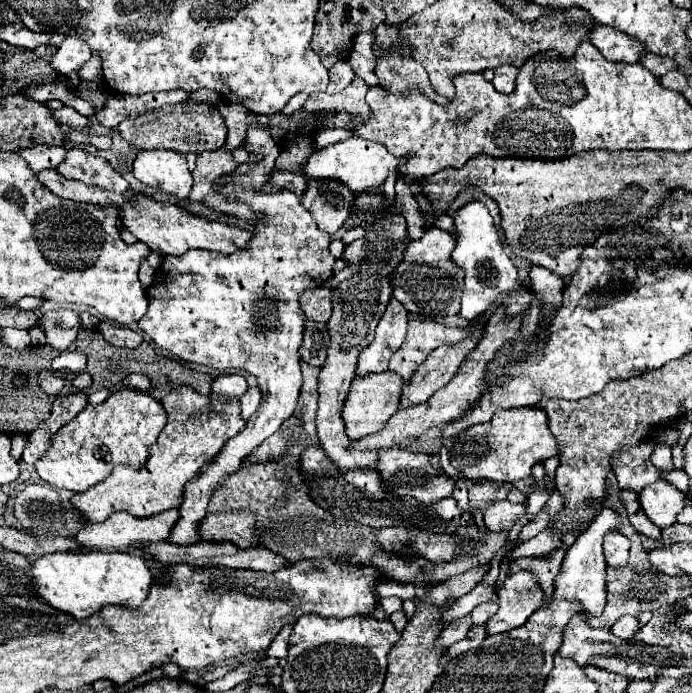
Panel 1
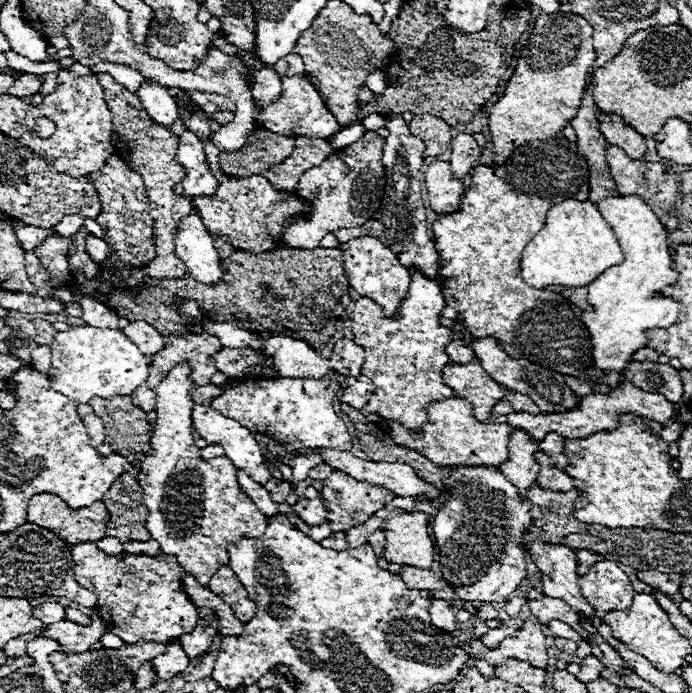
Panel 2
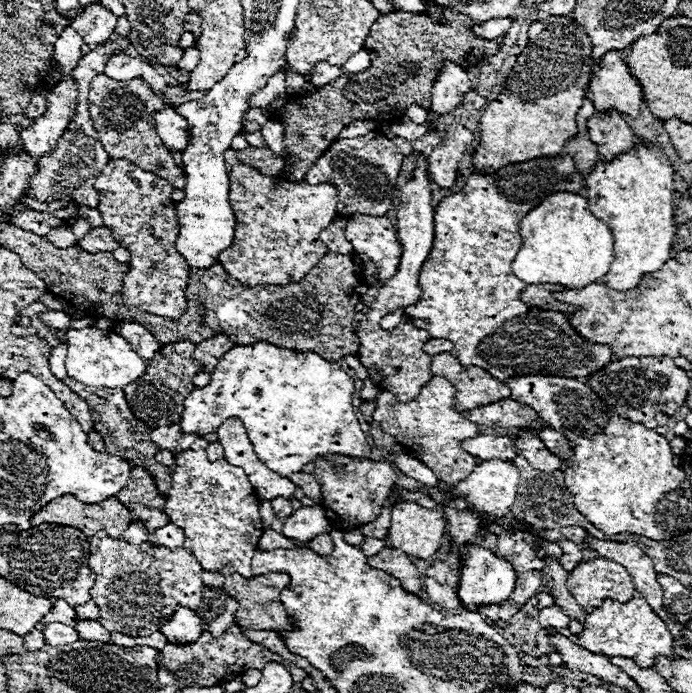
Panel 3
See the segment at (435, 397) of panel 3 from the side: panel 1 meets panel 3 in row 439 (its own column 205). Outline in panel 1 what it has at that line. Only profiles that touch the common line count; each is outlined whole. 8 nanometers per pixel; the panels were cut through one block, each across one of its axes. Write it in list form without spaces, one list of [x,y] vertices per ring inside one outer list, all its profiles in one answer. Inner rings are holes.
[[[178,386],[162,400],[168,412],[168,424],[160,432],[156,444],[150,446],[148,462],[130,468],[126,464],[116,466],[112,474],[100,484],[92,486],[84,494],[74,494],[74,506],[90,520],[102,522],[112,512],[126,510],[134,516],[154,516],[182,504],[184,486],[202,474],[202,468],[216,460],[224,444],[236,436],[246,422],[240,416],[240,398],[224,400],[224,396],[206,396],[194,392],[190,386]]]

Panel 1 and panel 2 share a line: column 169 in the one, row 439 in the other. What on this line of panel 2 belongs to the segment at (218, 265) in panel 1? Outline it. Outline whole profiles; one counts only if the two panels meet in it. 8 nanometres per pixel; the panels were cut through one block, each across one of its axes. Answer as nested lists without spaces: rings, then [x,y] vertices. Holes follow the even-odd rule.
[[[246,378],[244,384],[226,390],[216,400],[212,400],[214,410],[220,410],[226,418],[240,422],[244,428],[256,434],[262,450],[270,454],[278,464],[292,466],[292,482],[300,484],[308,470],[322,462],[318,454],[302,454],[290,456],[290,452],[300,448],[332,448],[332,450],[350,450],[352,436],[348,428],[334,412],[334,398],[340,392],[340,386],[330,378],[280,378],[280,380],[264,380],[264,378]],[[626,382],[614,390],[610,390],[608,394],[590,394],[590,396],[582,396],[580,402],[576,404],[576,408],[568,410],[568,412],[558,412],[558,414],[528,414],[528,412],[512,412],[508,414],[508,424],[512,428],[522,428],[528,434],[532,434],[532,438],[536,440],[544,440],[546,434],[556,432],[562,438],[588,438],[600,430],[612,430],[616,426],[620,426],[620,416],[624,414],[636,414],[660,424],[670,424],[674,420],[674,412],[672,412],[672,402],[666,400],[662,394],[652,394],[652,392],[644,392],[640,388],[636,388],[632,382]]]

